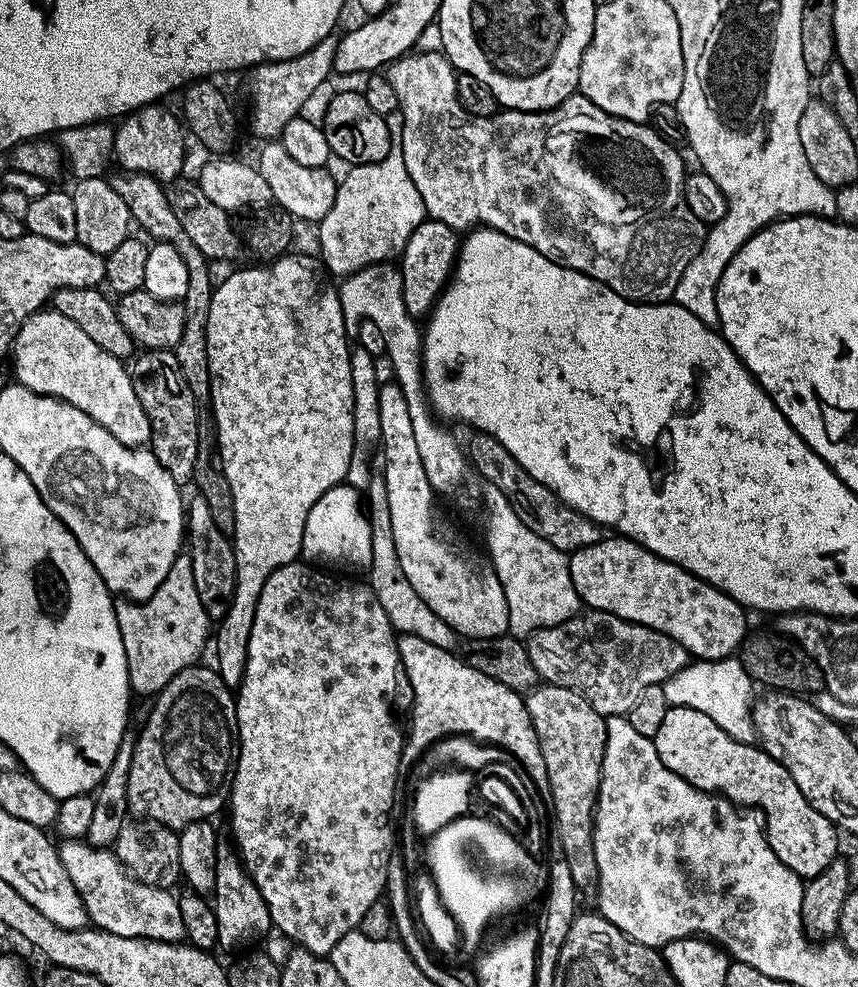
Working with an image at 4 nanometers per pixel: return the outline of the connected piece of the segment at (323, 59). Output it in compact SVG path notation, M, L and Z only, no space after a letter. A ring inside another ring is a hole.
M330 35L310 50L306 50L306 54L298 54L289 60L270 60L251 69L252 132L256 136L261 136L261 141L275 141L282 134L286 122L300 114L311 92L317 86L322 86L322 82L330 79L334 72L336 41L337 37Z

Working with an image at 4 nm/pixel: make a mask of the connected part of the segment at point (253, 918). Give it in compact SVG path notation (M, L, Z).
M231 843L216 845L216 877L210 893L210 903L214 918L218 918L218 945L234 954L251 949L274 925L270 918L270 910L266 906L266 898L258 890L258 886L248 877L248 871Z

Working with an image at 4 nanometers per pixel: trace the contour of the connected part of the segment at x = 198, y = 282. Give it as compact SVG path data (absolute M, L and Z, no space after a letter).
M117 171L116 177L111 177L111 184L118 195L128 203L128 209L133 221L141 224L153 237L153 241L162 244L173 244L182 254L186 262L186 270L190 274L188 289L183 298L185 308L185 330L174 349L178 362L186 374L186 382L194 394L196 403L196 421L198 422L198 458L194 462L192 480L196 484L195 491L202 498L206 498L206 506L210 506L210 514L214 514L214 522L218 522L218 530L229 534L235 533L236 519L234 518L234 494L230 490L230 482L226 482L226 474L218 463L218 449L216 447L216 419L212 409L212 379L208 376L208 347L206 346L206 326L210 314L212 301L212 286L207 273L208 259L186 238L186 230L178 223L174 210L170 210L170 202L165 185L141 172Z

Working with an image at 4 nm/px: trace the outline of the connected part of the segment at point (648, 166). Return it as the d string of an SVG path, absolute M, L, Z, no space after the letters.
M443 51L421 52L401 56L393 64L386 68L386 75L390 86L398 94L400 103L399 112L404 116L404 130L410 137L416 136L416 140L404 138L399 141L398 147L402 150L402 158L406 162L406 174L410 174L410 182L418 186L418 194L422 194L425 213L431 219L438 222L446 222L446 226L457 230L471 230L480 225L498 230L518 242L526 242L526 246L534 246L534 250L541 252L546 258L563 264L566 268L573 268L575 272L586 274L614 290L622 298L634 300L642 304L662 304L671 301L676 295L676 287L686 274L686 266L702 250L705 238L708 237L708 228L690 210L690 206L684 200L684 160L680 157L681 149L664 140L655 127L635 120L623 120L617 116L606 114L590 98L573 94L561 102L559 108L553 108L546 112L517 112L505 111L494 116L478 116L475 119L458 102L458 90L456 89L457 71Z

